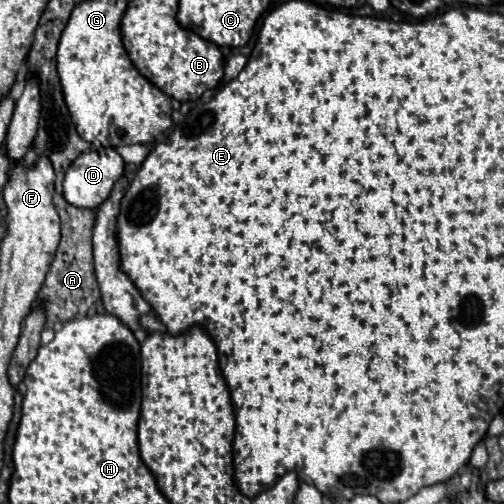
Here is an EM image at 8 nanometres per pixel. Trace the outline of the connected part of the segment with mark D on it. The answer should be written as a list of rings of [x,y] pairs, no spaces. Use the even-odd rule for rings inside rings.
[[[114,147],[82,153],[66,171],[64,199],[70,205],[76,205],[80,209],[96,209],[96,207],[100,207],[100,203],[104,203],[104,199],[108,199],[108,195],[112,193],[112,187],[116,185],[120,175],[124,175],[124,159],[120,157],[120,153]]]

